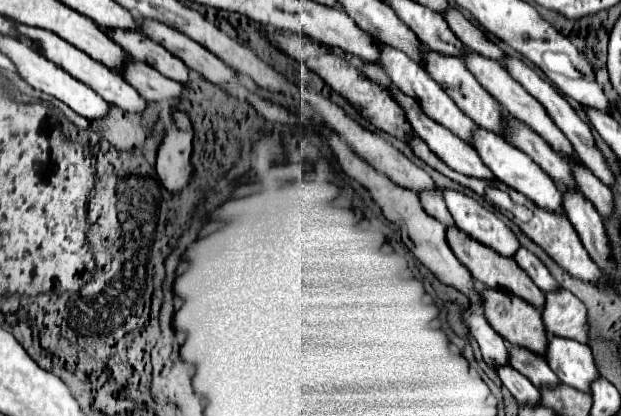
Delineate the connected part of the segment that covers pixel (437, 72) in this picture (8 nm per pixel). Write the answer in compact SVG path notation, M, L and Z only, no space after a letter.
M431 48L421 52L421 64L425 66L423 70L435 80L439 82L439 86L443 86L443 90L449 94L449 98L459 106L459 110L463 110L463 114L467 114L477 126L483 126L495 134L501 134L501 106L495 102L495 98L491 98L491 94L487 94L487 90L475 80L475 76L463 66L463 62L459 58L451 58L447 54L435 52Z

